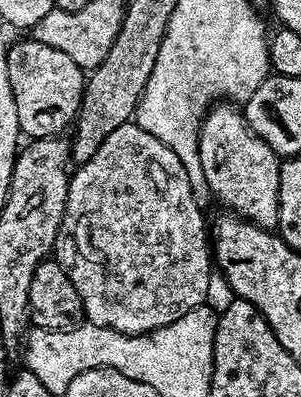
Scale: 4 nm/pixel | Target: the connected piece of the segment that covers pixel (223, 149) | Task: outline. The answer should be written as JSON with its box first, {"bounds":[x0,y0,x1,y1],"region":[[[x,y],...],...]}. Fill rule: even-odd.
{"bounds":[198,101,281,229],"region":[[[221,101],[209,110],[200,124],[198,153],[202,157],[202,173],[206,173],[209,192],[220,203],[225,203],[227,210],[241,219],[269,229],[278,224],[278,181],[280,180],[281,156],[277,155],[266,141],[262,141],[250,128],[243,114],[233,104]]]}

